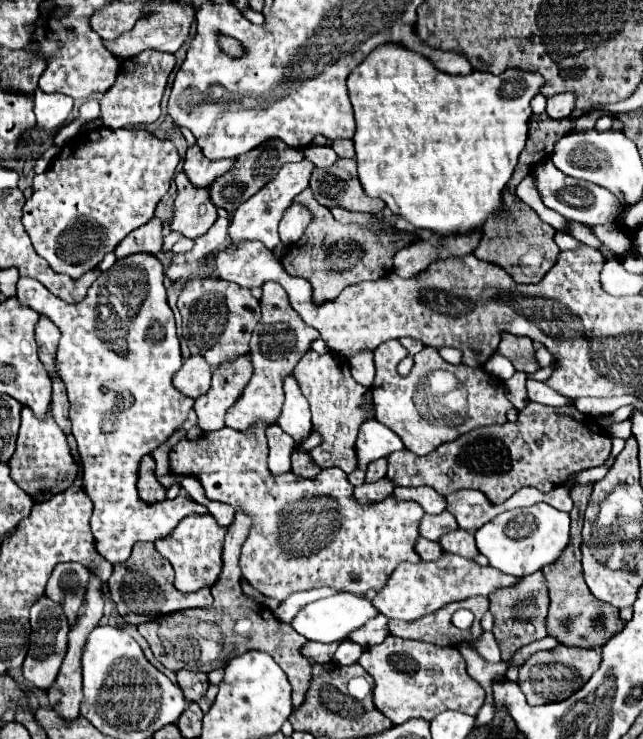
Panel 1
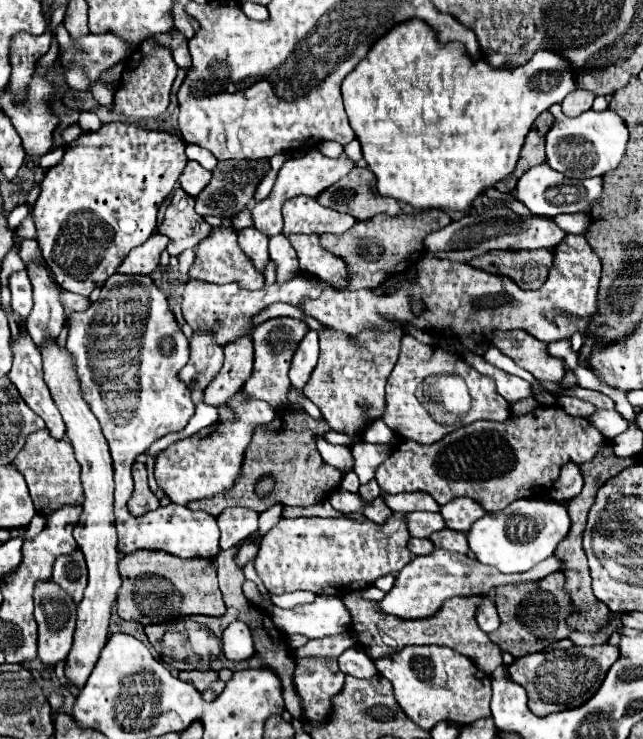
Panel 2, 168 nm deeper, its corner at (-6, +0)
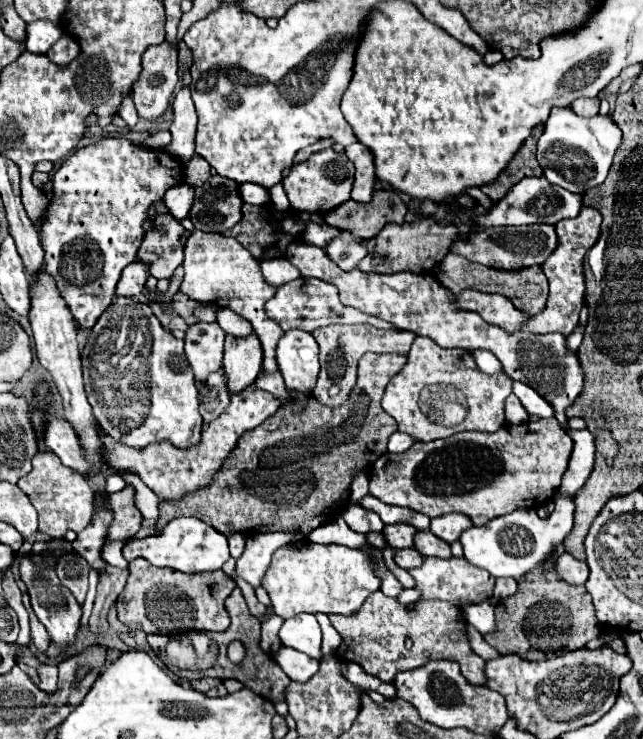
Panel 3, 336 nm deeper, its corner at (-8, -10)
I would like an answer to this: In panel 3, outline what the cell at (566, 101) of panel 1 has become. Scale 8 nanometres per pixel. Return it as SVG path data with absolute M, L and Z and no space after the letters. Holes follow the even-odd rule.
M594 97L594 99L576 99L570 105L570 109L580 117L594 117L594 115L598 115L598 105L600 105L598 97Z

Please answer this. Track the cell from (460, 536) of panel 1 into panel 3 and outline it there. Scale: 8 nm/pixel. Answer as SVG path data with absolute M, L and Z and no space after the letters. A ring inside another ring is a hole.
M418 531L416 537L414 537L414 547L416 547L424 557L430 557L428 553L440 553L438 557L442 557L442 559L452 557L450 545L446 545L446 541L438 539L432 531Z

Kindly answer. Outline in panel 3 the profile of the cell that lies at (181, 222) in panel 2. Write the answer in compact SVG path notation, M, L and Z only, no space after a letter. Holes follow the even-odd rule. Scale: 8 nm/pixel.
M184 225L176 231L160 231L152 229L146 233L140 249L138 249L138 259L152 263L150 265L150 275L156 279L172 277L178 265L184 261L184 247L182 247L182 235L184 235Z

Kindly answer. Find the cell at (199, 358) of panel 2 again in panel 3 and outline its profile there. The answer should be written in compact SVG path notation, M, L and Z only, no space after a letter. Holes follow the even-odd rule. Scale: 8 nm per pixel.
M194 323L186 331L186 357L194 371L198 387L208 379L210 373L222 369L226 333L218 323Z

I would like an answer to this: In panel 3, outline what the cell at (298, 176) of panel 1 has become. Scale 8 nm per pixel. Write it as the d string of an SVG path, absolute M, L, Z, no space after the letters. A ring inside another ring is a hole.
M324 149L314 153L300 165L294 165L290 175L282 179L284 191L288 195L290 205L298 211L312 211L324 215L326 211L338 207L346 199L350 199L350 187L354 185L354 165L348 161L344 153L334 153L332 149Z

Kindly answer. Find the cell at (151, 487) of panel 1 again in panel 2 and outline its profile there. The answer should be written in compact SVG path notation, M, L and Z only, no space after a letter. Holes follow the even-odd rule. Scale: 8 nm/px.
M134 463L132 465L132 479L134 479L134 491L132 497L128 501L128 511L134 517L140 517L148 511L154 511L160 507L158 499L154 497L154 493L148 489L148 473L146 473L146 465L142 463Z

